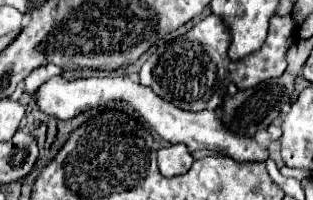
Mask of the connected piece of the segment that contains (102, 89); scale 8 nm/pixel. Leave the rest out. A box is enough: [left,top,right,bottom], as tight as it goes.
[35,76,269,162]

